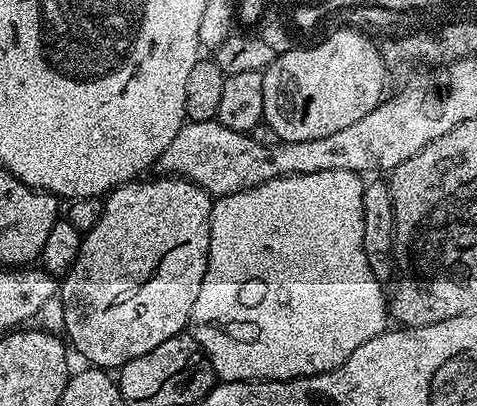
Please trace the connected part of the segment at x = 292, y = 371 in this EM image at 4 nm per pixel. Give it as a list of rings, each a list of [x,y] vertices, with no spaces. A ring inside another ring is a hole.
[[[324,171],[279,177],[214,202],[207,273],[189,321],[193,340],[209,356],[220,382],[302,379],[327,373],[341,367],[363,341],[386,330],[387,295],[363,253],[364,192],[358,172]]]

